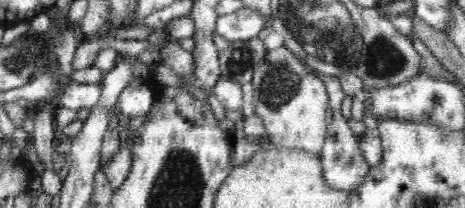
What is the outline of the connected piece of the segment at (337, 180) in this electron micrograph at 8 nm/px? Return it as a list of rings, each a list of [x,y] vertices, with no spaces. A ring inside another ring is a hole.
[[[303,60],[300,61],[324,83],[329,97],[329,105],[333,112],[333,119],[328,125],[327,135],[320,154],[322,161],[322,177],[324,177],[324,181],[328,183],[328,186],[336,190],[351,191],[354,187],[357,187],[366,180],[371,166],[366,162],[366,159],[364,159],[364,155],[362,155],[362,149],[360,149],[360,143],[358,143],[359,137],[350,129],[348,121],[342,117],[341,106],[346,95],[343,92],[340,79],[338,75],[331,76],[322,74],[322,72],[307,66]]]

